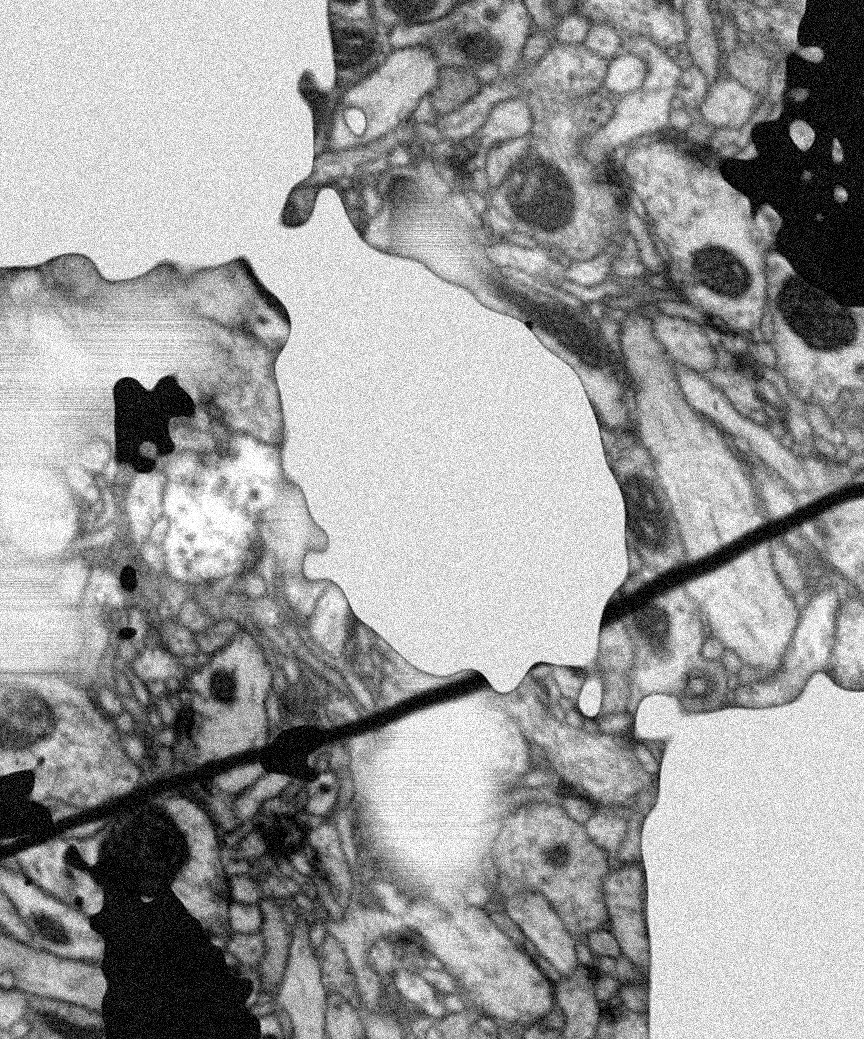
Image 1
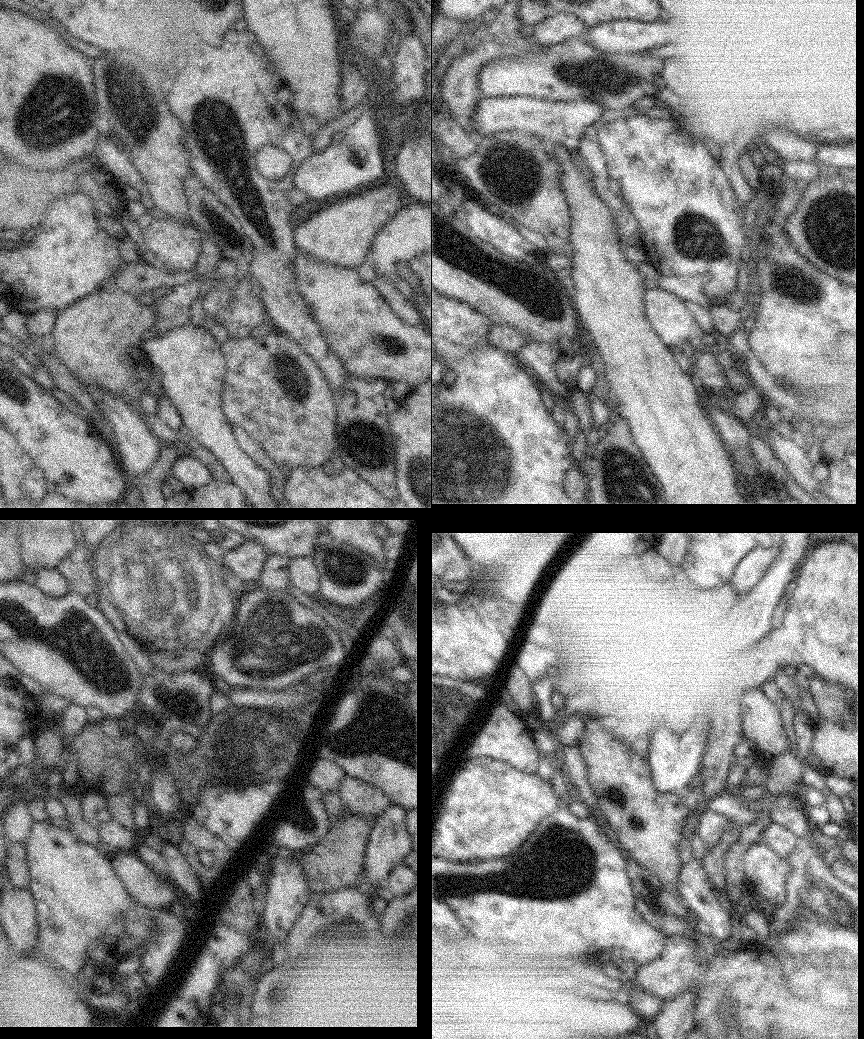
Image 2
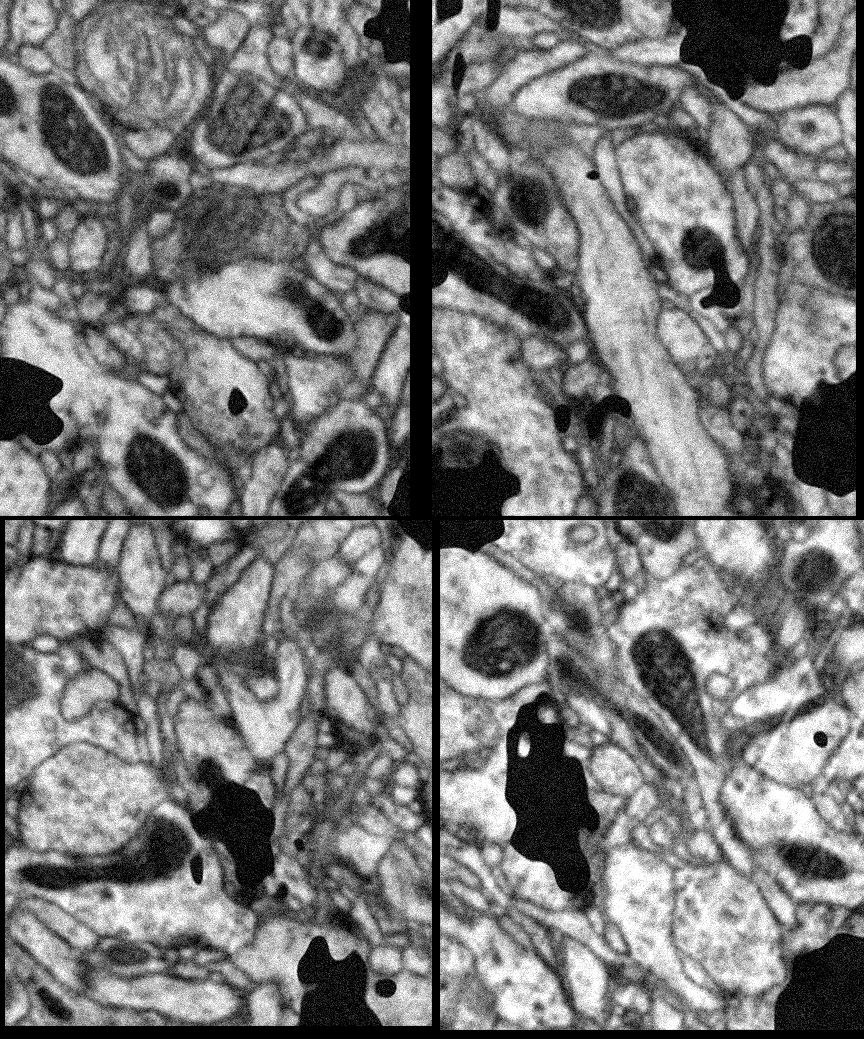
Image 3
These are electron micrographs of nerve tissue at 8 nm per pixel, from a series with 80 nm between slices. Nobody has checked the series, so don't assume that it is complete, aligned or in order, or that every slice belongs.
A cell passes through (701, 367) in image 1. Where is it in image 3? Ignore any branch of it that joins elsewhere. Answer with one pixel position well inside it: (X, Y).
(686, 341)

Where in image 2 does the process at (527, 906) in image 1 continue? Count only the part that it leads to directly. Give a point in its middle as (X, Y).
(139, 448)

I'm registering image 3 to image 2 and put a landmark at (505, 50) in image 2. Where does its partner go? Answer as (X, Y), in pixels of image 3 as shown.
(528, 75)

